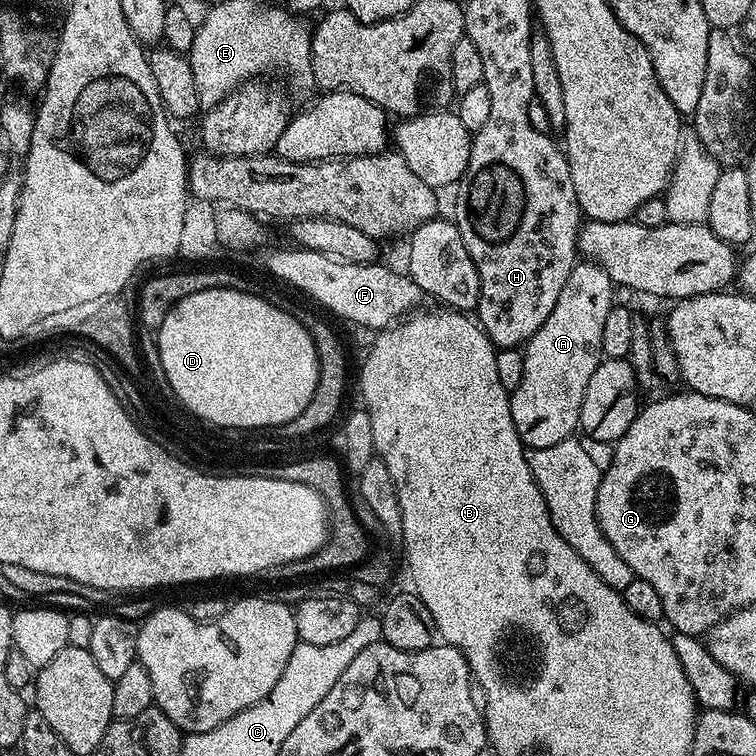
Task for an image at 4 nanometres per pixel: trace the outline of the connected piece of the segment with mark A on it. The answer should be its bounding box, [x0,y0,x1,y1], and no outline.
[510,263,613,449]

